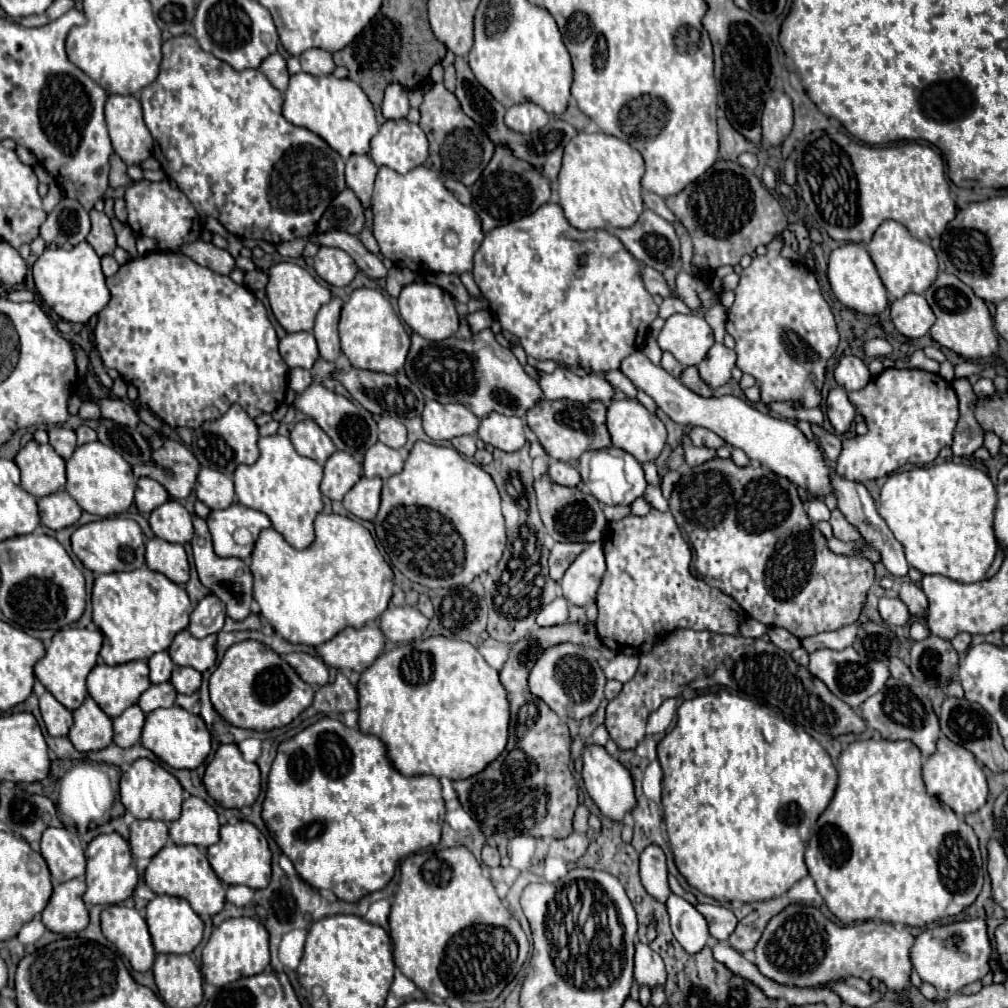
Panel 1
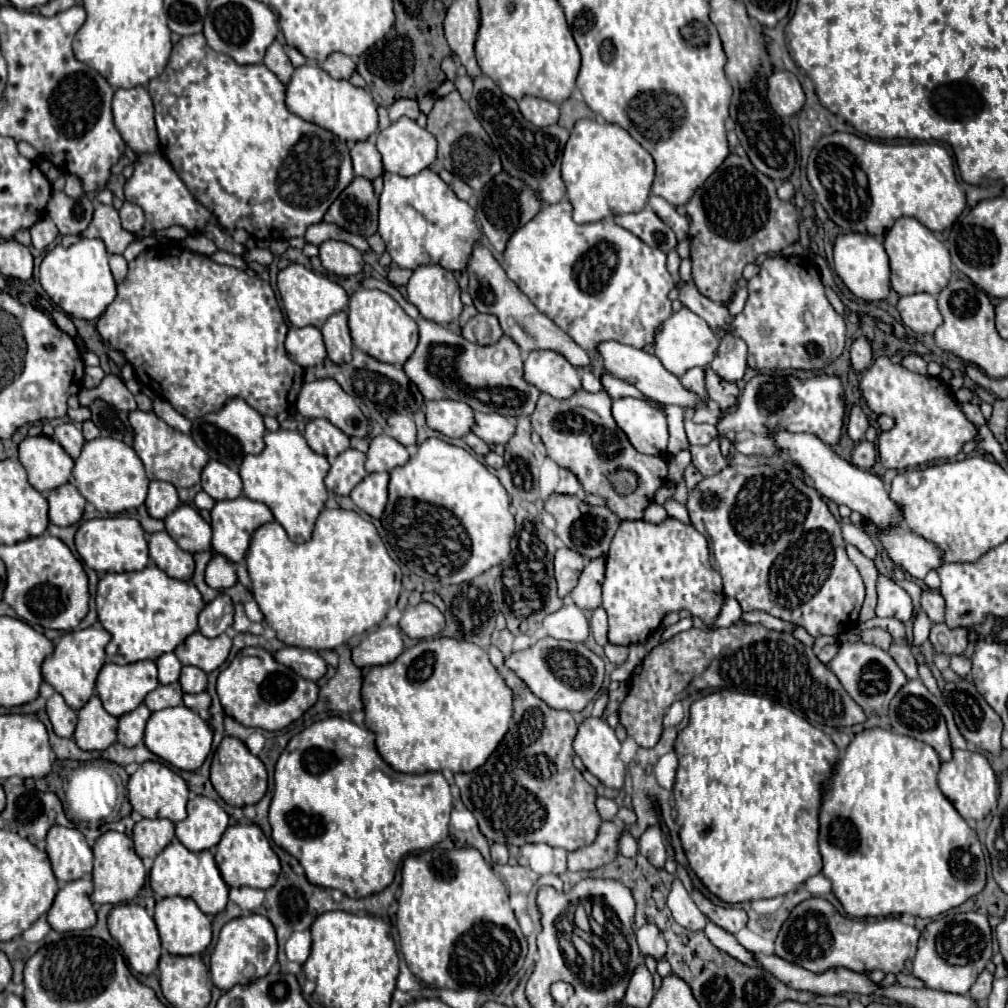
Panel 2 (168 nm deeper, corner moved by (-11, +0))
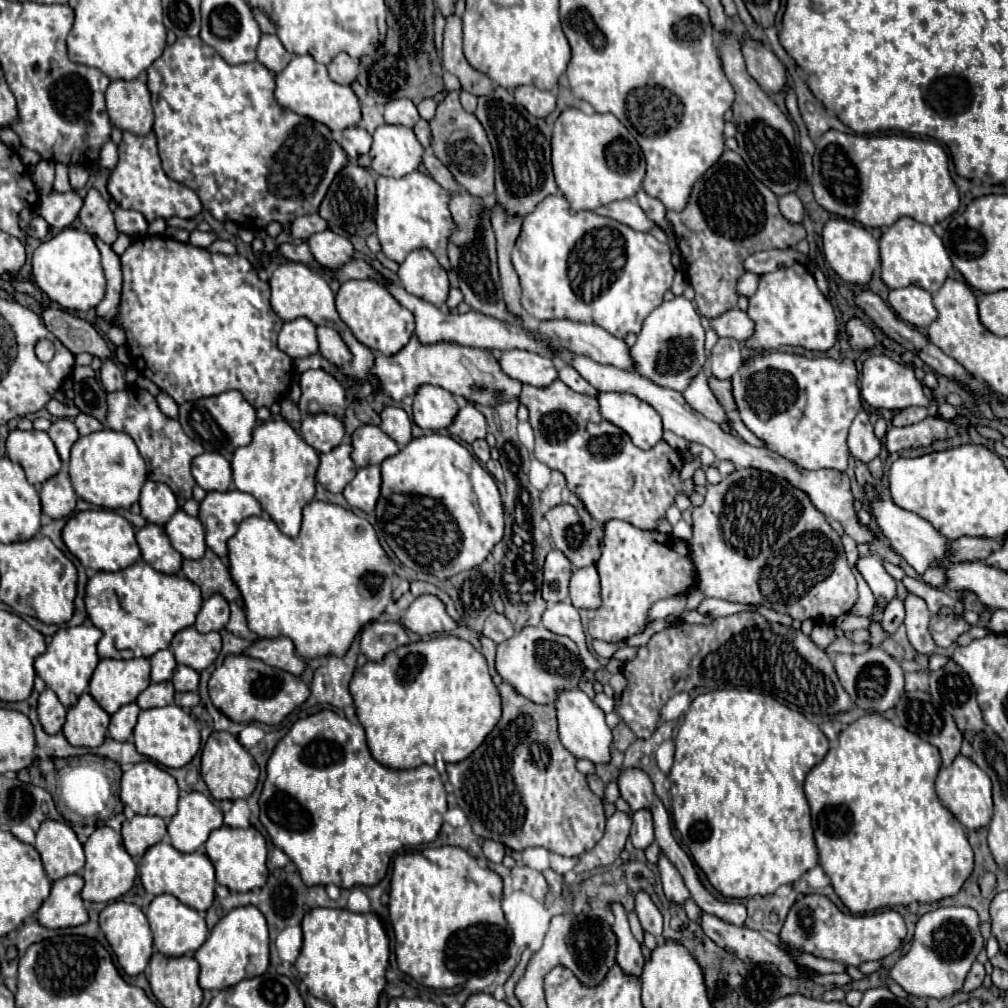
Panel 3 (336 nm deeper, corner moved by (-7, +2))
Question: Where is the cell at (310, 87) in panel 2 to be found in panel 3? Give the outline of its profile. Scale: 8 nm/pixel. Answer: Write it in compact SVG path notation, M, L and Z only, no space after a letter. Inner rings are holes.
M310 54L294 56L290 64L280 74L276 74L274 96L282 108L288 108L300 116L322 122L330 130L344 130L346 126L354 126L360 122L360 116L362 116L360 102L352 92L352 88L338 86L334 80L330 80L326 66L316 62Z

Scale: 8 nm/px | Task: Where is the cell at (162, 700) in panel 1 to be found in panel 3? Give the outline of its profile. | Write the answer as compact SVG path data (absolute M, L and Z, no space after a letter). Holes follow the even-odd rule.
M160 682L160 684L150 684L140 696L136 698L136 704L142 710L156 708L156 706L168 706L174 702L174 686L172 682Z

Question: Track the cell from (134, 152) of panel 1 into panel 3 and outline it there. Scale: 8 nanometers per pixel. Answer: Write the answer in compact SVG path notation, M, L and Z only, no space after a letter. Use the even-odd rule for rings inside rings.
M112 80L106 90L106 108L112 126L146 136L154 126L150 92L142 80Z

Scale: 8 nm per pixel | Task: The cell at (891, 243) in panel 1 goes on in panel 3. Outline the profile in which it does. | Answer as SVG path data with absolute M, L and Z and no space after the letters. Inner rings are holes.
M900 218L880 238L880 262L882 262L882 282L888 288L902 286L922 286L928 292L936 292L951 274L952 261L942 240L926 224L914 222L912 218Z

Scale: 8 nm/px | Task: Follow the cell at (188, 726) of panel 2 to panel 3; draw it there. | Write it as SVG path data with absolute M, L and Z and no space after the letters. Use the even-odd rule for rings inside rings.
M176 704L150 708L150 710L142 710L138 716L138 722L134 726L134 744L142 756L166 768L182 768L194 758L194 754L200 748L200 730L198 724L190 718L190 714Z

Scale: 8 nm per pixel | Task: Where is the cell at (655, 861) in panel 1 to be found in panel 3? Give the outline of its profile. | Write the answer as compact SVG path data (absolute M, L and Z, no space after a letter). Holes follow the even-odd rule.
M642 808L632 814L632 828L630 828L630 840L636 848L646 848L654 840L654 826L652 826L652 814L650 810Z

